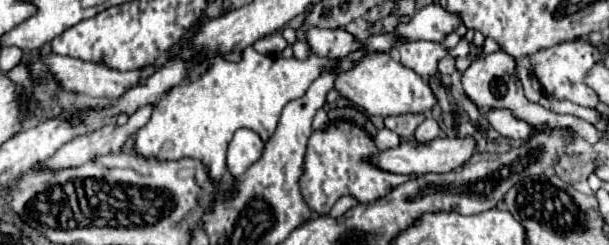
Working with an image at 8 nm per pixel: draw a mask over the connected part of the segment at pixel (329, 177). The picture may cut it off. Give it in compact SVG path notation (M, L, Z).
M333 120L323 130L313 130L307 142L307 152L303 160L303 174L299 178L303 200L317 214L329 214L333 204L341 196L353 196L359 202L373 202L395 186L409 180L403 174L391 174L377 168L371 158L377 154L377 146L371 136L349 120Z

